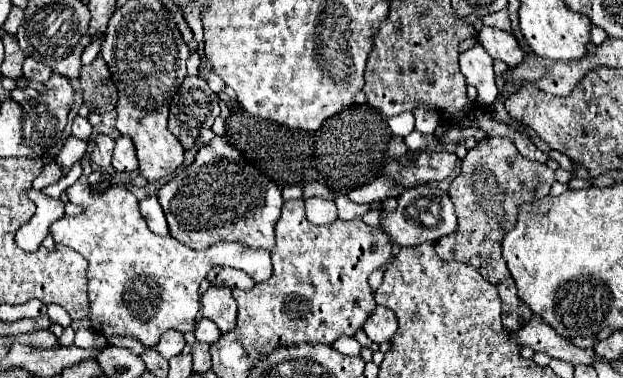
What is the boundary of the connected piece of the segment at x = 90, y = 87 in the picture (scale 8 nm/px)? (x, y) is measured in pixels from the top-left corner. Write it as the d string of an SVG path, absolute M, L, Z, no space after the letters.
M101 55L93 59L93 63L81 69L81 89L83 101L93 113L113 111L117 105L117 87L111 81L109 67Z

